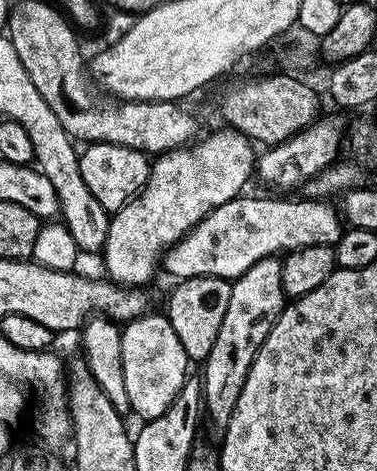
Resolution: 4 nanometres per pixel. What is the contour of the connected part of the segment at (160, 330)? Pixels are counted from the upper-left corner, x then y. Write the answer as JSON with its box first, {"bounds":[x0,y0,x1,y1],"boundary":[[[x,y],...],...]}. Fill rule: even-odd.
{"bounds":[122,313,192,421],"boundary":[[[147,313],[139,319],[131,319],[122,327],[122,344],[124,345],[124,390],[128,392],[130,411],[145,421],[160,417],[176,401],[180,389],[188,378],[186,366],[192,360],[184,353],[176,329],[172,329],[165,314]]]}

